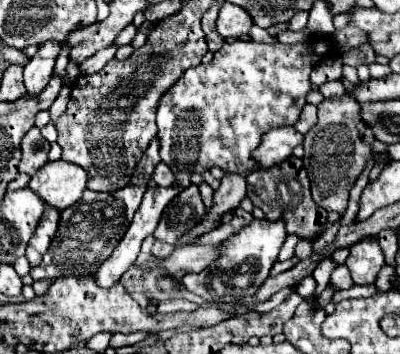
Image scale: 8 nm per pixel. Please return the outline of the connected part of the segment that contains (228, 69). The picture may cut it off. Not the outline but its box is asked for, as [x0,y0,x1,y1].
[97,37,335,287]

